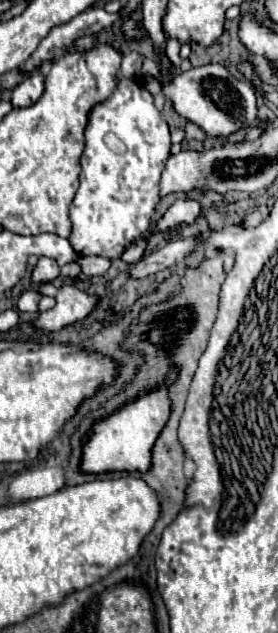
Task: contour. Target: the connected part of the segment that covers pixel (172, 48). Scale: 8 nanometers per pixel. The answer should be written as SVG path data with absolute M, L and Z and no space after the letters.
M170 39L170 43L166 45L166 55L170 57L170 61L172 61L174 67L180 67L180 63L182 63L178 51L180 51L180 43L176 39Z

